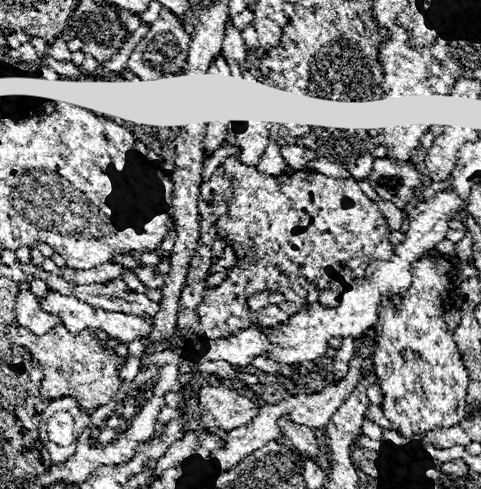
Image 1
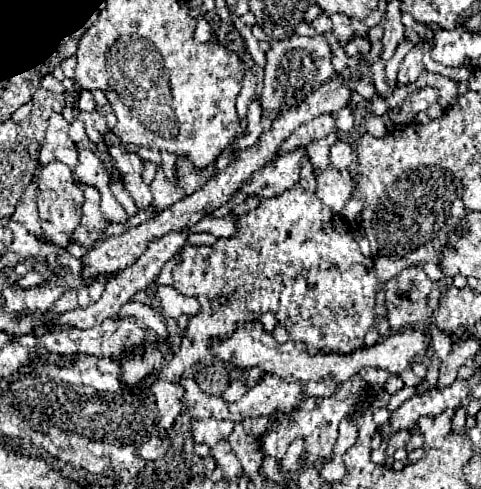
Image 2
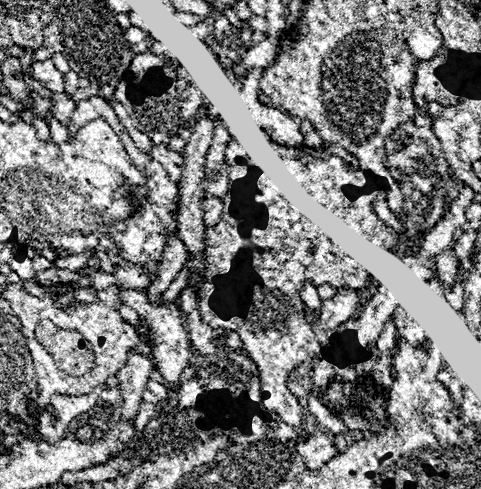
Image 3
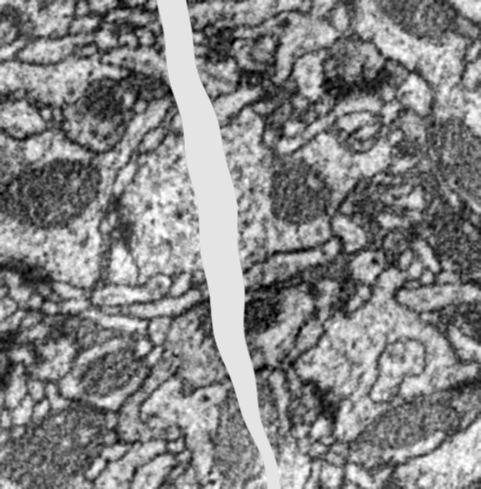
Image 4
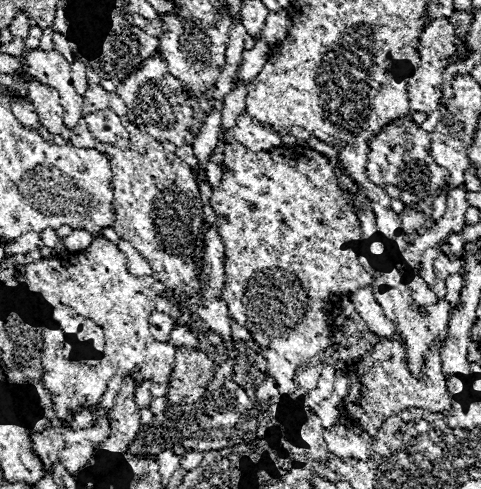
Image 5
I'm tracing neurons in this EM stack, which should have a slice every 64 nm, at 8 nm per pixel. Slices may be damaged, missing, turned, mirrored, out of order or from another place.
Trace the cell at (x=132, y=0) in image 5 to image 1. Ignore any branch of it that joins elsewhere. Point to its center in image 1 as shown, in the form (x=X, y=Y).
(x=178, y=2)

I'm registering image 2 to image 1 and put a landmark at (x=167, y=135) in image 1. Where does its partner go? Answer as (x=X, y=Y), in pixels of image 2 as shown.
(x=280, y=96)

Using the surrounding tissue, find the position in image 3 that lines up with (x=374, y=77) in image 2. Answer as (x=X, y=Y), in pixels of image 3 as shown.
(x=233, y=22)

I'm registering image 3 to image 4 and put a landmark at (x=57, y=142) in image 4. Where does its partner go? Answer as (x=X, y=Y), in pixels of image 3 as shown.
(x=403, y=105)

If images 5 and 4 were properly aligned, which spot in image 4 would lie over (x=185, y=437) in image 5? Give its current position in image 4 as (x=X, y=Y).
(x=462, y=235)

